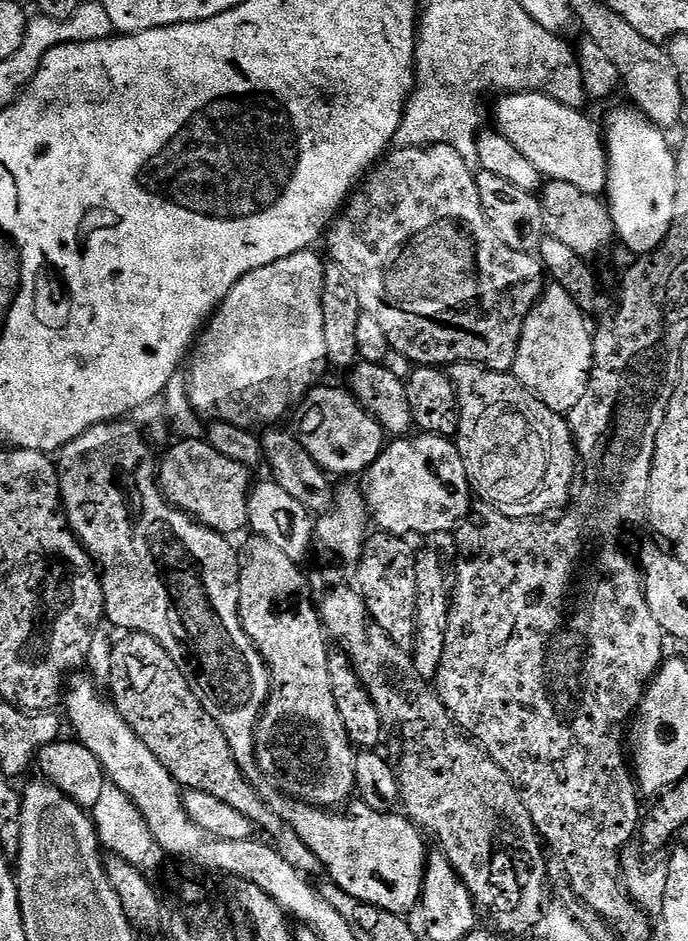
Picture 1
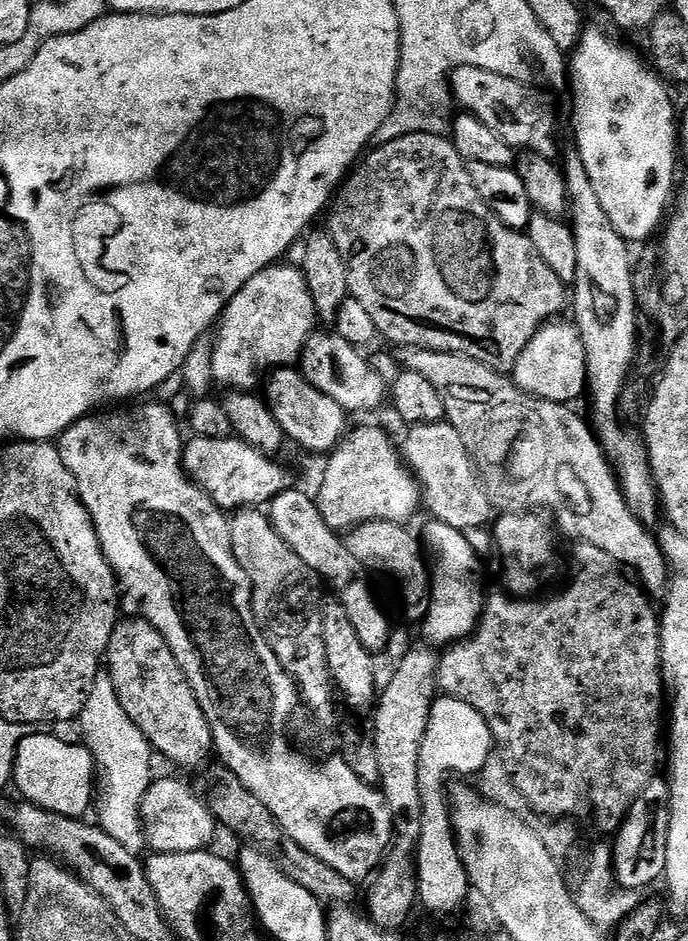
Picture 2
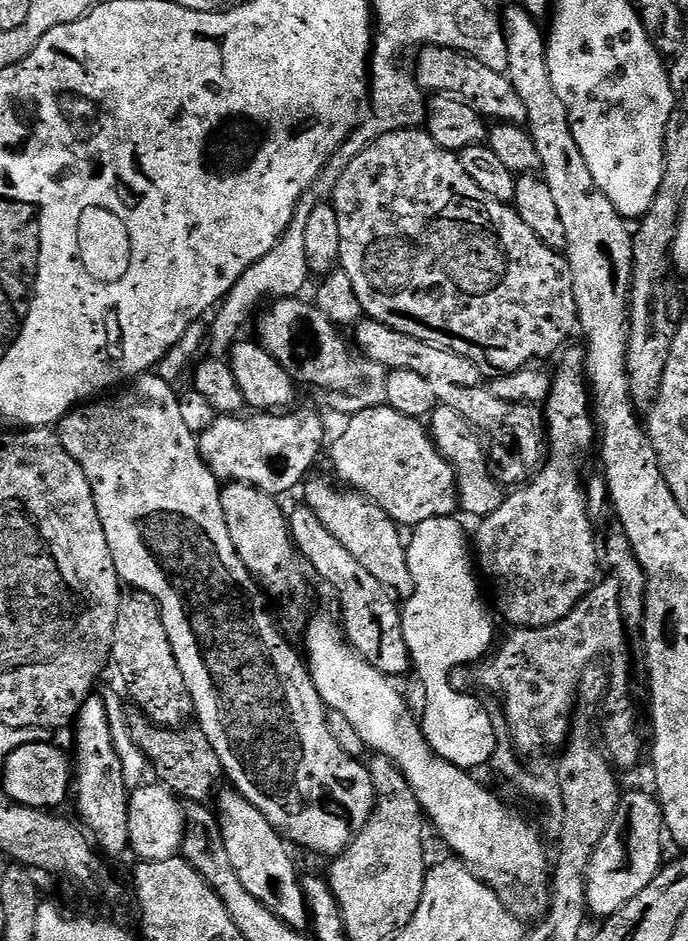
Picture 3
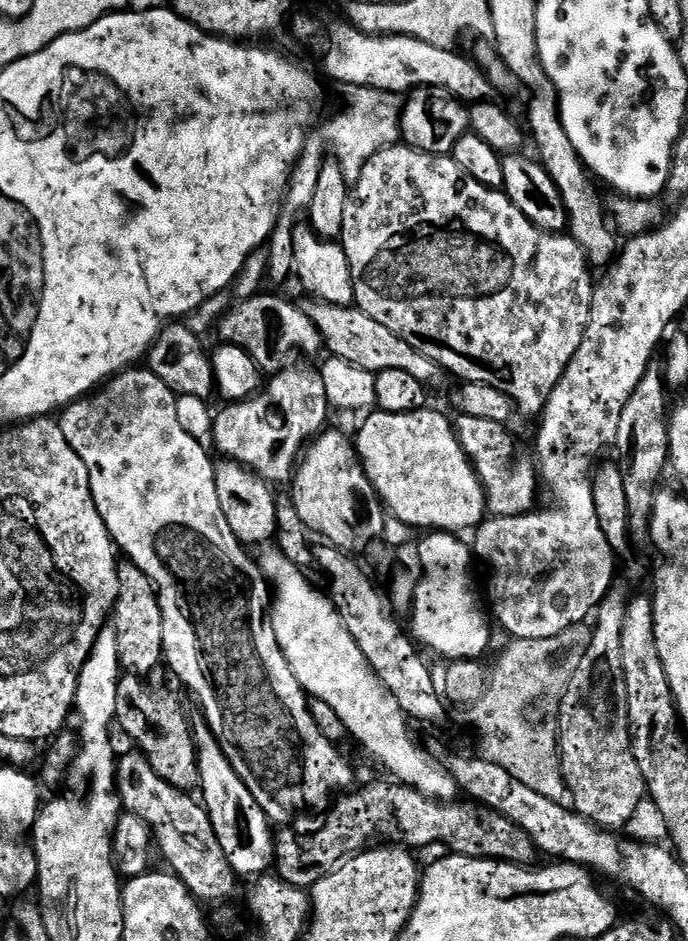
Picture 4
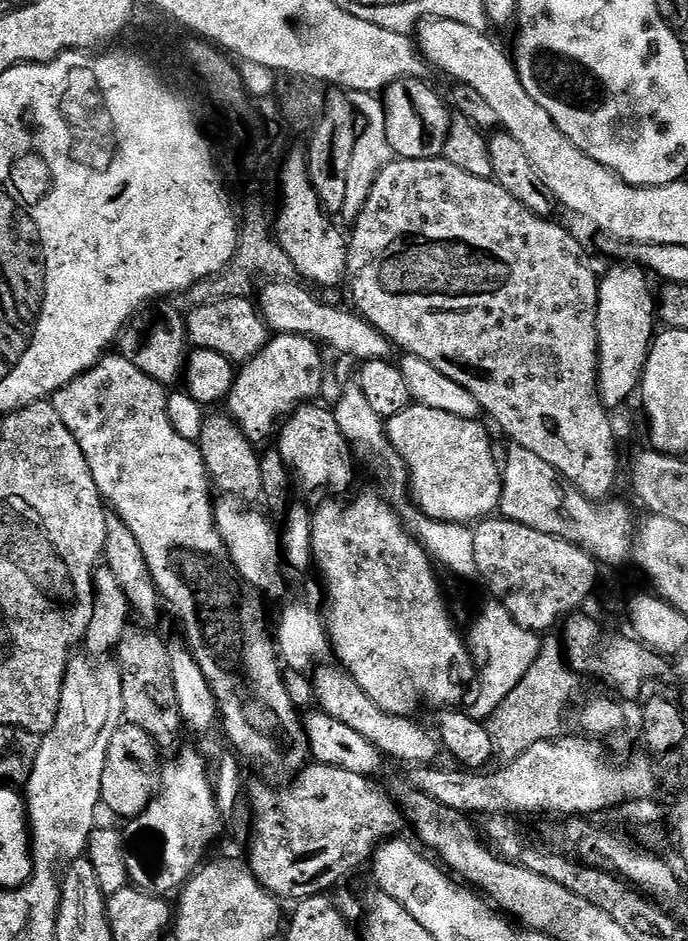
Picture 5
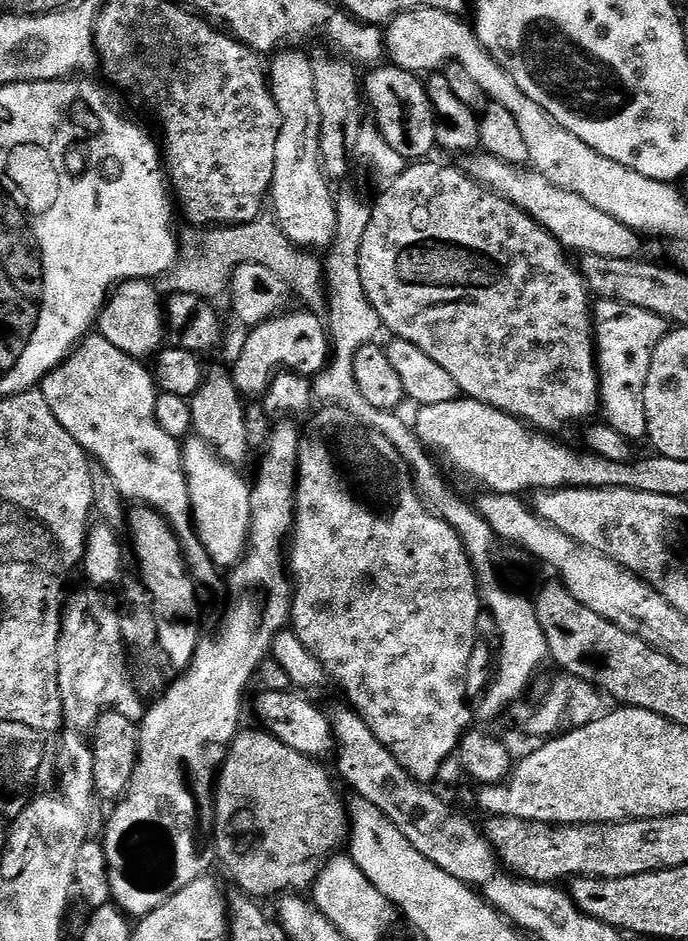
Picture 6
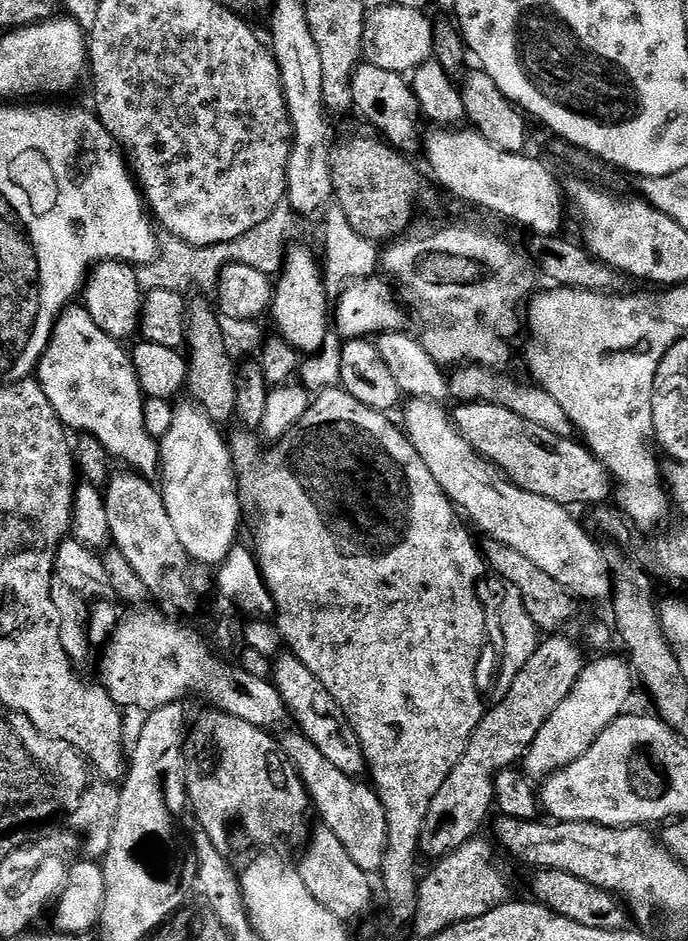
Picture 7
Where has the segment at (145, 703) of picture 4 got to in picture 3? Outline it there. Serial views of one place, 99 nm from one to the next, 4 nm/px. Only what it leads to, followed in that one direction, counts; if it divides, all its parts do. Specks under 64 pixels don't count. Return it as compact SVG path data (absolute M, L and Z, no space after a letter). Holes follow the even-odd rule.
M132 706L127 709L128 729L130 738L142 750L148 759L151 771L156 772L155 779L188 804L209 803L208 799L217 795L221 787L220 780L224 776L224 768L220 765L218 754L214 754L214 746L208 744L206 734L198 726L188 726L183 730L162 728L160 725L144 715L139 708Z

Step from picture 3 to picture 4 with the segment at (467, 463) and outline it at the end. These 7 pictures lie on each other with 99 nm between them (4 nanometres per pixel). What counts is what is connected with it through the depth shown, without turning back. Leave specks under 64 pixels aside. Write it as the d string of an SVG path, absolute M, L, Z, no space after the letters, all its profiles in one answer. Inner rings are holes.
M463 414L457 417L454 420L456 437L484 488L488 512L492 516L521 516L533 511L537 507L536 484L538 488L538 464L533 453L523 452L516 445L515 438L508 433L508 424L499 424L492 418L474 418Z

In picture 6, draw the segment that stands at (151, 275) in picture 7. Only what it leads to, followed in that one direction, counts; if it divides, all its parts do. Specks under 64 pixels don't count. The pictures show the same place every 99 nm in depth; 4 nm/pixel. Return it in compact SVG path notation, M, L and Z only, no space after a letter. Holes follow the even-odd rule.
M271 211L261 212L258 219L249 223L212 226L208 229L188 226L185 229L178 236L181 249L177 266L161 279L160 288L163 293L180 292L216 300L229 291L234 270L238 266L266 266L287 281L289 291L302 299L301 305L305 311L314 314L319 320L327 321L329 304L323 261L317 259L315 253L302 251L292 244Z

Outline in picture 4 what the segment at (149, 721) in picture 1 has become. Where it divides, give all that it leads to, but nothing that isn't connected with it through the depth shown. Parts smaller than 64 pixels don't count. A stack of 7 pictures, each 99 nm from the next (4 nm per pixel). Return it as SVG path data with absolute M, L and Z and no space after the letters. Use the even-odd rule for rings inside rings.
M131 562L118 567L118 598L114 609L114 627L118 638L120 667L129 673L152 672L164 660L164 639L162 638L162 610L156 588Z

